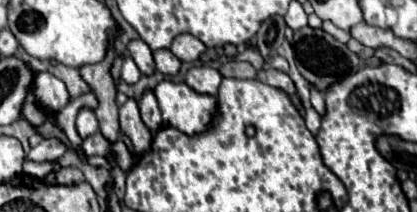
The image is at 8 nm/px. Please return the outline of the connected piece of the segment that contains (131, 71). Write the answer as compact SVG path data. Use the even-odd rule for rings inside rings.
M125 54L125 58L123 58L123 80L133 84L139 80L139 76L141 76L141 72L139 72L137 64L133 62L133 58L129 54Z

